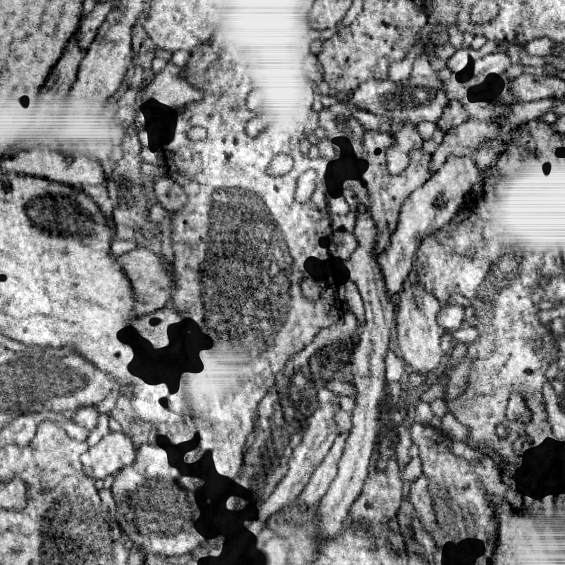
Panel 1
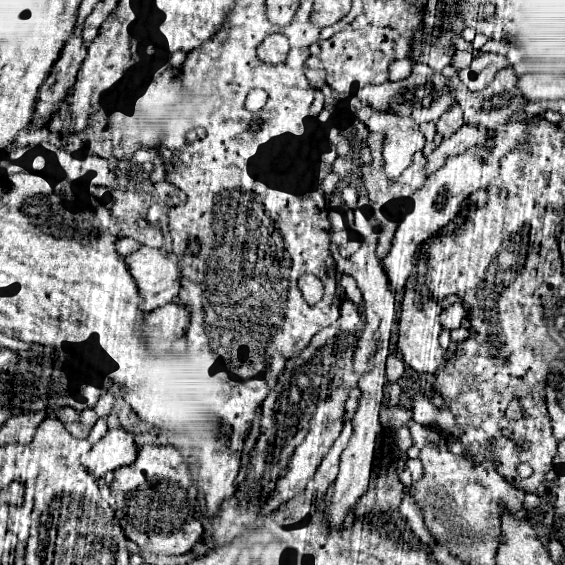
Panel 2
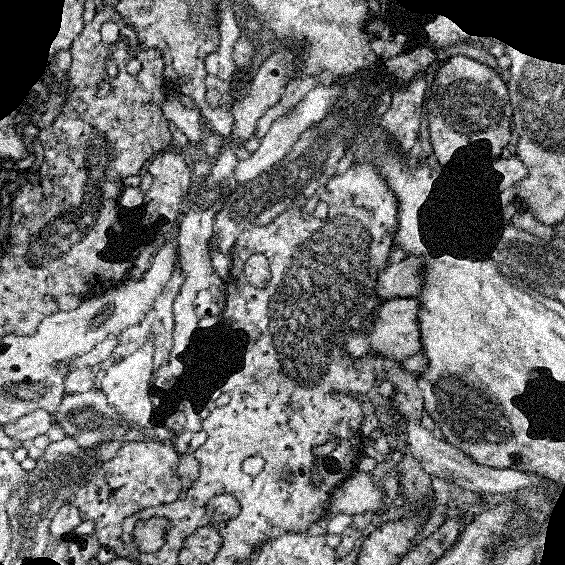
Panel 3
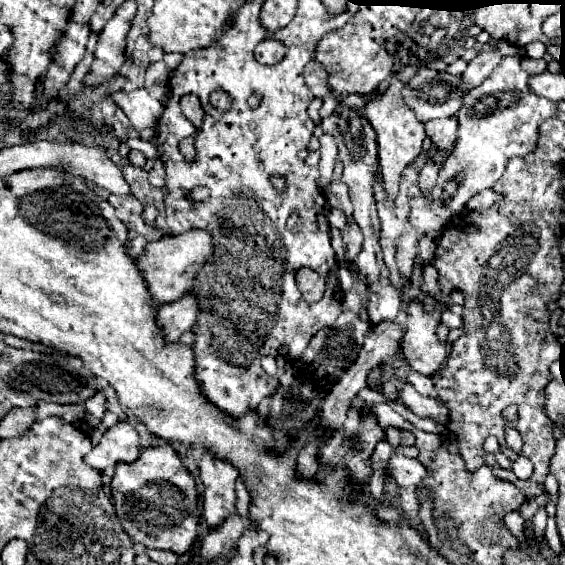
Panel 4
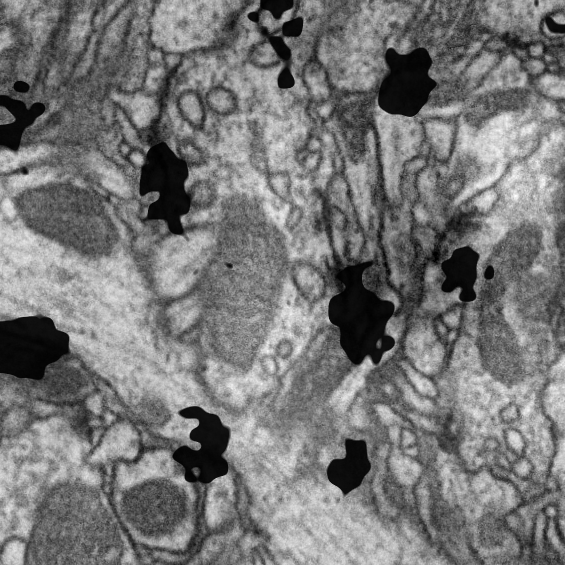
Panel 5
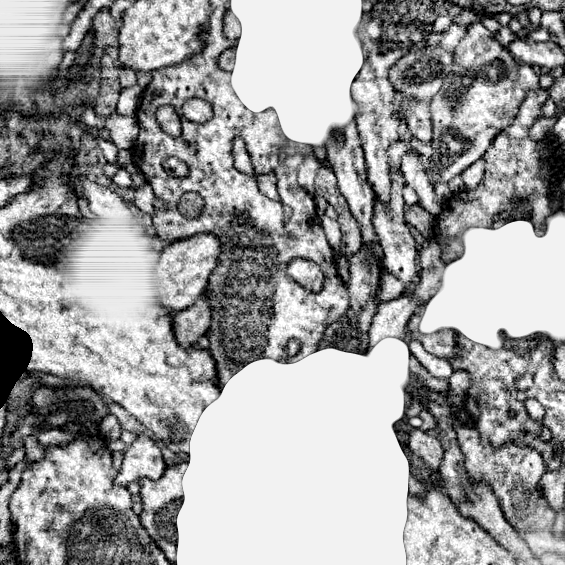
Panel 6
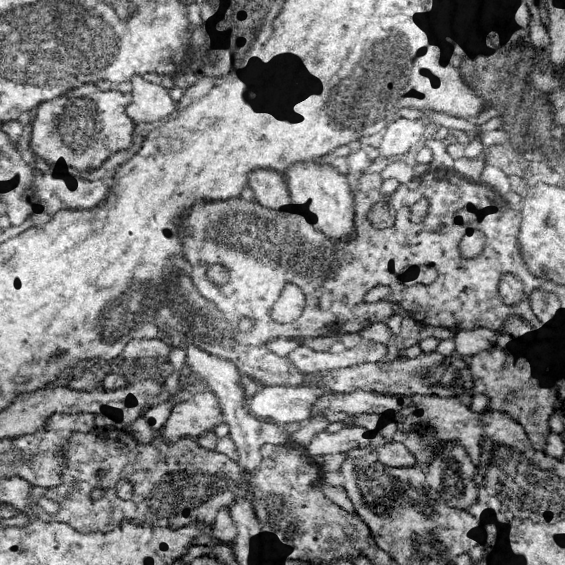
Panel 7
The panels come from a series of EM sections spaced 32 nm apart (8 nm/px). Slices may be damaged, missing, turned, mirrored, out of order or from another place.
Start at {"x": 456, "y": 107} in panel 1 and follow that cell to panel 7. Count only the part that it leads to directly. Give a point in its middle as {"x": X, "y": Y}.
{"x": 393, "y": 454}

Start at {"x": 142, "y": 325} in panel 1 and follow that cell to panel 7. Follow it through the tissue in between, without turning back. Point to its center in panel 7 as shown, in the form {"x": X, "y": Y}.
{"x": 270, "y": 190}

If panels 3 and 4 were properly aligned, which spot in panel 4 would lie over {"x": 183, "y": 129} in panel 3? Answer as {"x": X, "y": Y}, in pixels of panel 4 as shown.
{"x": 424, "y": 398}

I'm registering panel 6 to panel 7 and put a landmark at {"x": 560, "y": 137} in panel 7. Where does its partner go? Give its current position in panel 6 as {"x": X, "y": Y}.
{"x": 71, "y": 52}

